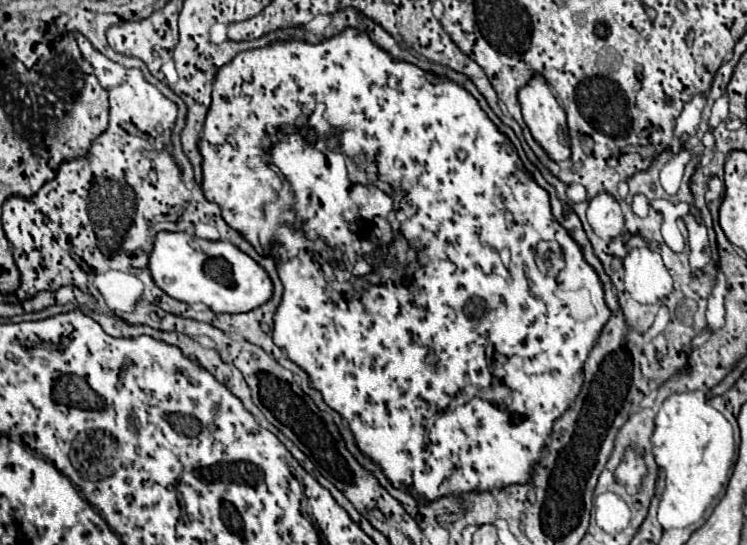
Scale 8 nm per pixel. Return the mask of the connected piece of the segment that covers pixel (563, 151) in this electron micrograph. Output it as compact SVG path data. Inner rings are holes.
M533 76L533 80L519 90L519 102L523 110L523 120L529 126L531 136L541 144L541 148L547 152L547 156L553 162L565 162L571 158L571 146L569 146L569 128L565 122L565 112L555 100L551 88L541 76Z

